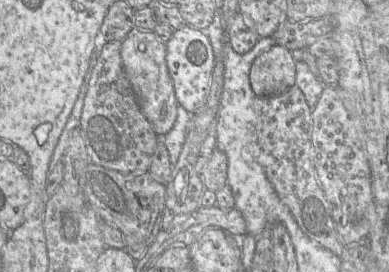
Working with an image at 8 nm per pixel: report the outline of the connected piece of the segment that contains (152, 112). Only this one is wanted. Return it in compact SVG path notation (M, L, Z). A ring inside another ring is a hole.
M133 28L122 40L121 59L142 113L157 135L166 135L177 119L178 102L166 64L166 44L154 31Z

